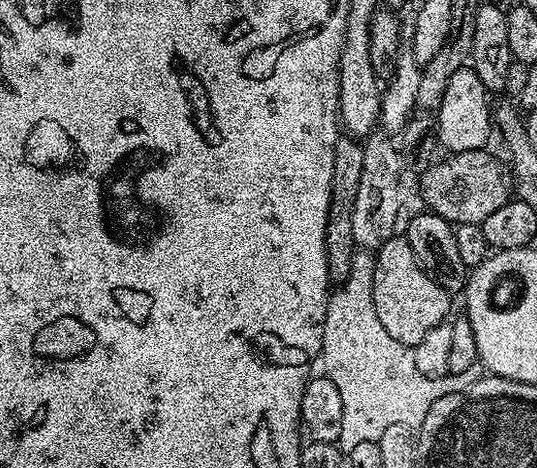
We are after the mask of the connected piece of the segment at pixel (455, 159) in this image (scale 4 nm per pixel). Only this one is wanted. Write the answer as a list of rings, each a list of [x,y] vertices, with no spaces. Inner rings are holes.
[[[491,150],[458,151],[449,154],[441,163],[433,162],[419,176],[423,206],[432,214],[453,225],[482,224],[490,213],[502,209],[514,195],[512,172],[503,158],[495,159]]]

